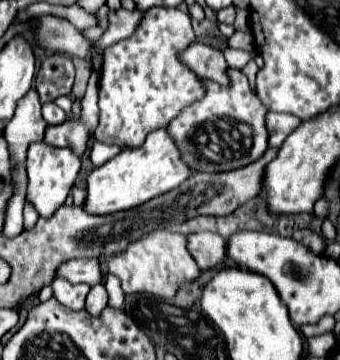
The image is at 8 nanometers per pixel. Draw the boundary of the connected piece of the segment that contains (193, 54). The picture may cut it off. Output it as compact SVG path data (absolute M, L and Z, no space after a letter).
M193 42L189 44L181 54L179 60L193 70L197 76L205 76L205 78L213 78L215 82L229 82L225 78L225 70L227 70L227 62L223 58L223 52L213 48L213 46L205 46L201 42Z

